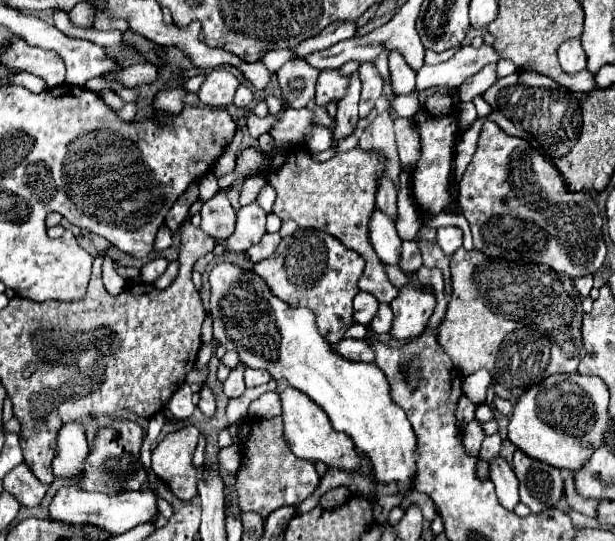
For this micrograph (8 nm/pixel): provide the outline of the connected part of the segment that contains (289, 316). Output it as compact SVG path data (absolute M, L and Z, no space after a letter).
M219 263L209 273L209 287L211 287L209 313L213 317L213 339L225 345L227 351L239 353L239 359L247 367L267 369L273 379L287 381L291 387L299 389L311 401L315 401L329 415L333 429L353 437L355 447L367 453L375 477L383 483L397 481L399 495L403 495L415 475L415 433L411 429L407 415L401 411L399 405L393 403L389 383L383 371L379 371L379 367L373 363L355 363L337 355L331 343L327 343L327 339L323 339L323 335L319 333L319 327L315 327L315 315L307 307L293 307L275 297L267 283L259 279L259 275L253 275L251 269L241 269L235 263Z

